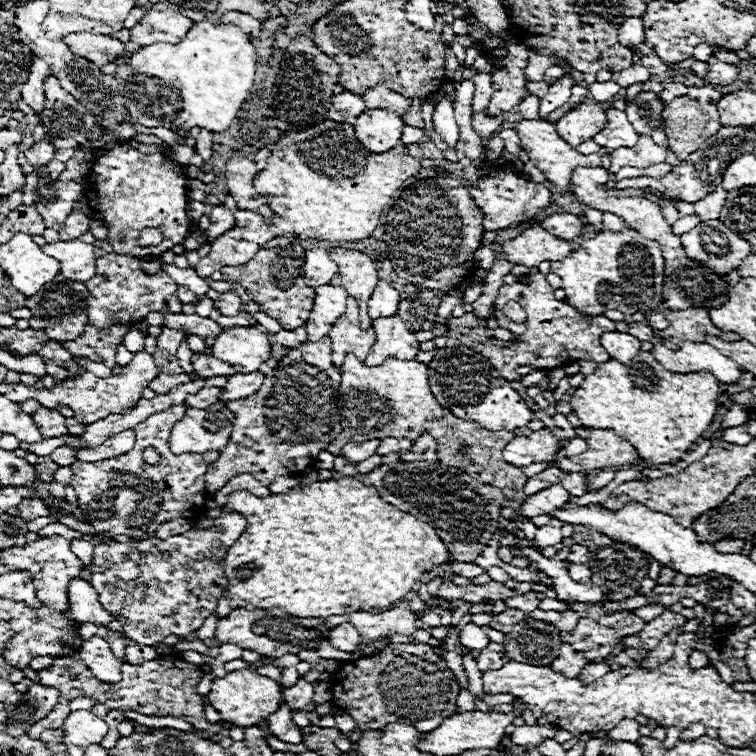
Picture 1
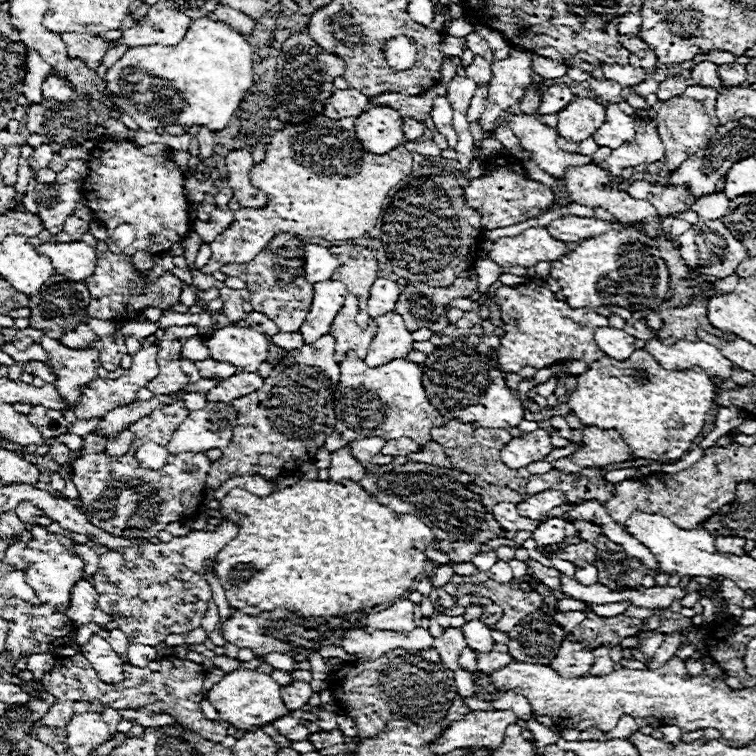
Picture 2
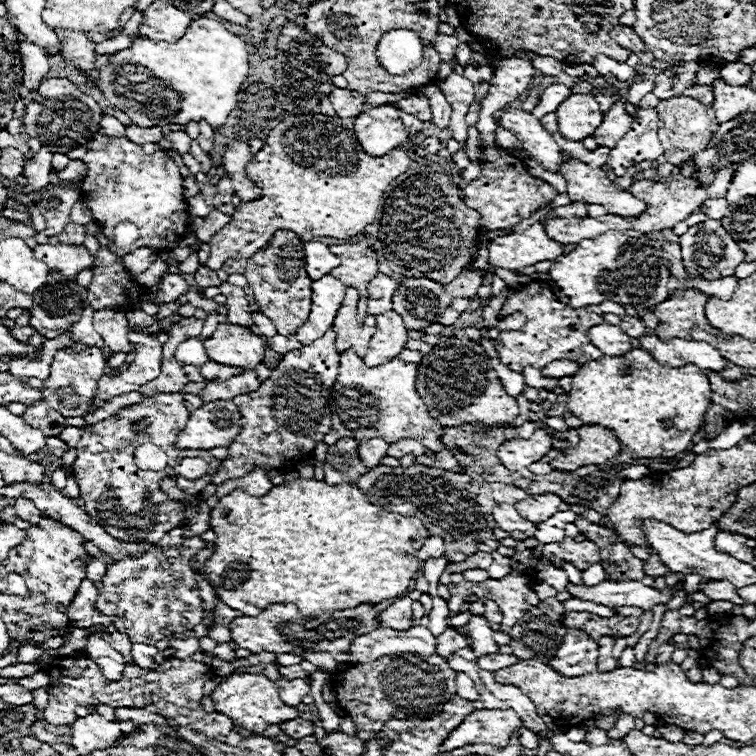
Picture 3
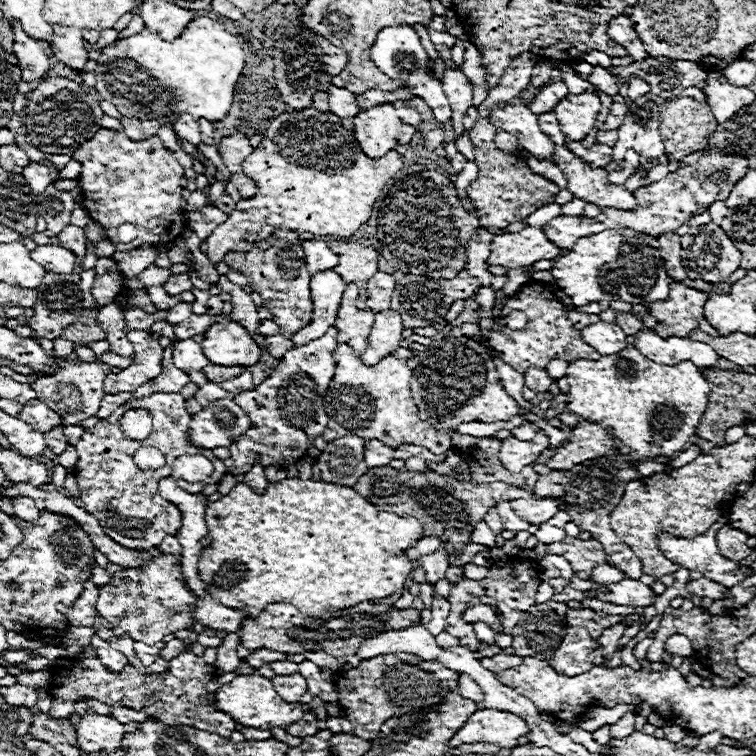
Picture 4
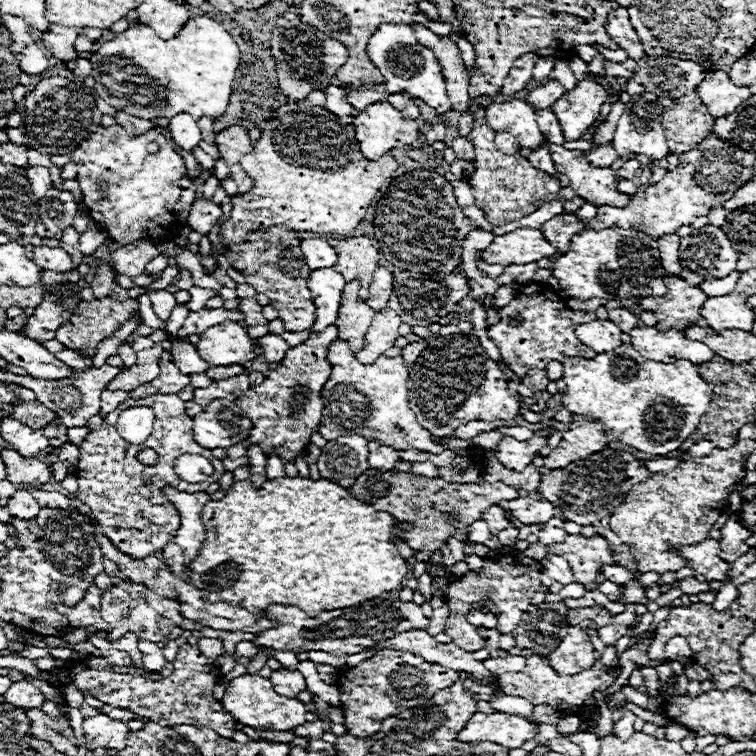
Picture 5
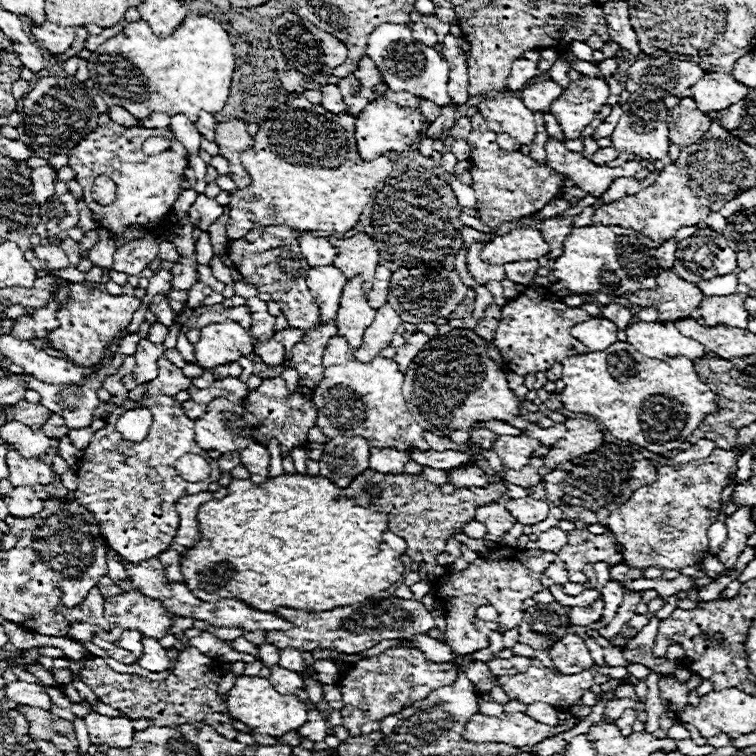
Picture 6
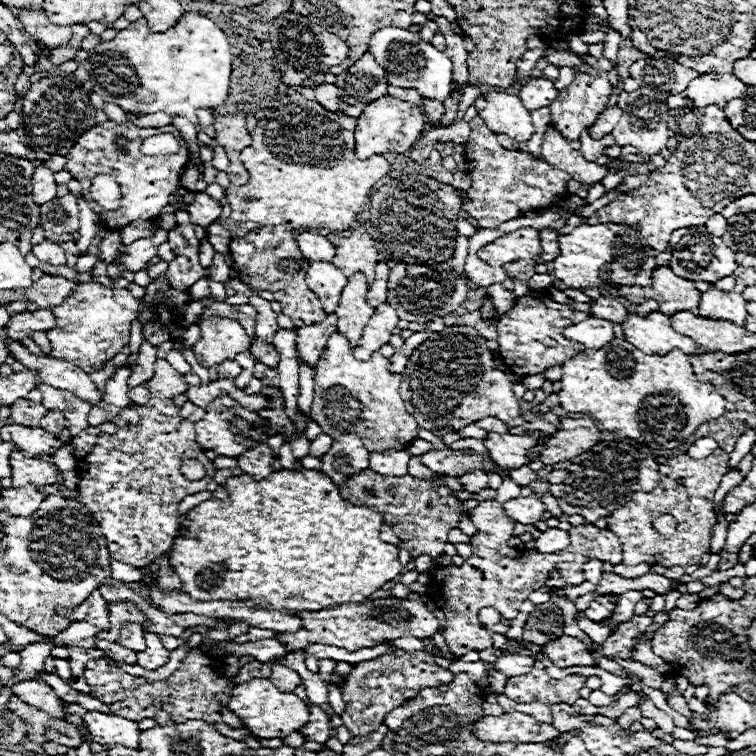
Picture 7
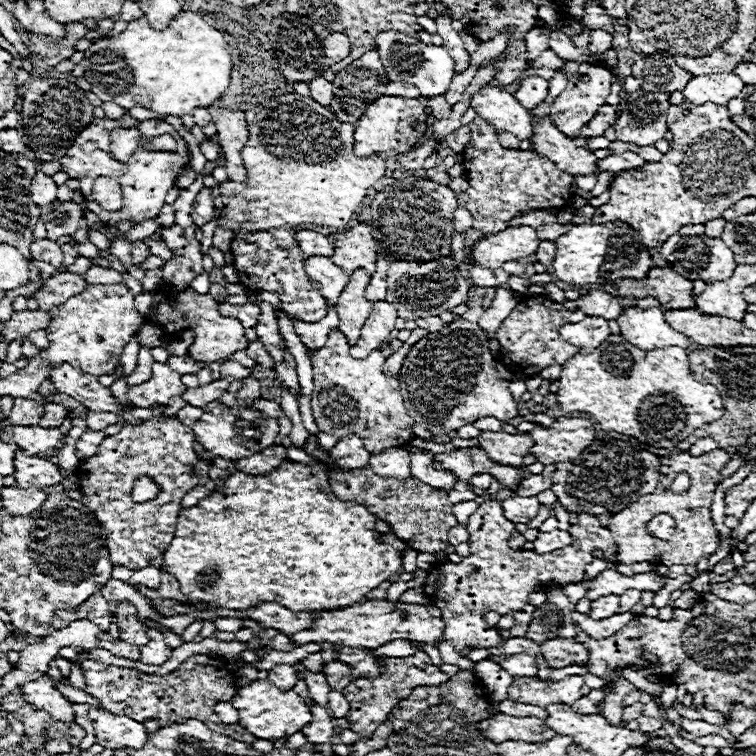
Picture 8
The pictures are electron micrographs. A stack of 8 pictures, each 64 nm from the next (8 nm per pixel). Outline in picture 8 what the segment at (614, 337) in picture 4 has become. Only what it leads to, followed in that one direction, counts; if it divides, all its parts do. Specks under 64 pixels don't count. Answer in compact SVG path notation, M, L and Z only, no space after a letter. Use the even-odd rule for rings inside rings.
M586 316L582 322L564 324L560 328L560 336L580 348L598 348L610 336L610 328L604 318Z

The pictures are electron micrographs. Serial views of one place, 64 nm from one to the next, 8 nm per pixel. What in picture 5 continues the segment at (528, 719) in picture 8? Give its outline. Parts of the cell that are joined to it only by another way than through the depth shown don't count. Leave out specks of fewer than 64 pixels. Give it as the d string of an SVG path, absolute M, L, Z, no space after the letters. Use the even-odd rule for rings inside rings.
M472 714L472 720L458 732L460 742L494 742L506 748L520 748L536 736L536 726L518 714ZM568 715L565 717L561 717L556 729L562 735L568 735L576 732L581 724L581 720L577 715Z

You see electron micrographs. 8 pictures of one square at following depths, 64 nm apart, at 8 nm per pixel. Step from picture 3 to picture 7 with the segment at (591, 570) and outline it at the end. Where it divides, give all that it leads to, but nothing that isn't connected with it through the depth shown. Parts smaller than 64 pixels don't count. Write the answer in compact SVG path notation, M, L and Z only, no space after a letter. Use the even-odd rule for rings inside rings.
M618 564L614 566L614 574L622 576L622 578L638 578L638 576L644 576L646 572L650 572L650 564L640 564L640 566L624 566L624 564Z

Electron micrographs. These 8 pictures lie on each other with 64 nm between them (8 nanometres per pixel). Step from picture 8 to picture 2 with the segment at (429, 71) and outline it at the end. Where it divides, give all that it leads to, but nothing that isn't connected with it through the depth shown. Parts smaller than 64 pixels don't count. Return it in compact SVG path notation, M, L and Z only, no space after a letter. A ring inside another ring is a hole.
M400 36L400 38L394 38L388 48L386 48L386 58L390 62L392 68L396 70L406 70L410 68L414 62L416 62L416 48L414 48L414 42ZM444 96L436 98L430 114L432 114L432 120L434 120L438 132L448 140L448 146L454 148L456 142L458 142L458 134L452 126L452 106L450 106L450 102Z

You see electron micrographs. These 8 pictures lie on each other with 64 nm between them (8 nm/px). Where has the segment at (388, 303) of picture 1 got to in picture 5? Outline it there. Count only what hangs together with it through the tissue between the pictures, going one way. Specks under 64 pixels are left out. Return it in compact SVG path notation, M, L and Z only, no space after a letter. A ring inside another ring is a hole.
M378 268L374 272L374 278L370 282L370 296L366 300L366 304L372 308L372 310L380 310L380 308L386 308L388 304L388 298L392 294L392 282L394 282L394 276L390 270L386 268Z

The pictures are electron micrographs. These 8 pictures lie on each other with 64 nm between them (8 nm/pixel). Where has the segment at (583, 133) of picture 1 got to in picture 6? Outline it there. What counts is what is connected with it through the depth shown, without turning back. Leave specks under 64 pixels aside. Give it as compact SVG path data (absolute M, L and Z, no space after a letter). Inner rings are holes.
M582 76L572 82L558 100L552 102L550 112L556 116L562 132L568 140L582 136L582 130L594 120L600 108L606 104L608 84L602 78Z

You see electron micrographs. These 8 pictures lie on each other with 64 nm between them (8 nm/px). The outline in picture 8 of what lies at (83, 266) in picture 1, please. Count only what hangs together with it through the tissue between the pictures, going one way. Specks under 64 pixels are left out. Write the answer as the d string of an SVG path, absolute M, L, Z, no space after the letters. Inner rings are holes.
M44 238L44 240L36 240L36 242L32 242L32 246L30 246L30 254L32 254L32 258L34 260L42 260L42 262L48 262L48 264L52 264L52 266L62 266L62 250L60 250L60 246L54 242L54 240L48 240L48 238Z

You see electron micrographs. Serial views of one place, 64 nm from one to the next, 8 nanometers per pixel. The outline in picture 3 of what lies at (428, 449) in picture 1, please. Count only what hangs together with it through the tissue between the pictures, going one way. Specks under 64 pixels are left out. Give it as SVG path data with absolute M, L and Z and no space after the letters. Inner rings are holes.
M440 450L436 452L434 456L416 456L414 458L416 462L420 464L426 464L426 466L436 466L436 468L444 468L444 470L456 470L456 472L462 472L462 468L458 466L458 462L454 460L454 456L448 452L448 450Z

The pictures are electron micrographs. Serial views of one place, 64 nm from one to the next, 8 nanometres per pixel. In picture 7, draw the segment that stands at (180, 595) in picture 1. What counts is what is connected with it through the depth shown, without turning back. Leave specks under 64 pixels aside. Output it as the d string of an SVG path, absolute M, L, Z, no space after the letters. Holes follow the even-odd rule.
M120 600L120 602L110 602L108 604L108 618L110 618L110 630L108 632L100 632L100 638L108 640L108 642L116 642L120 628L124 622L136 622L142 628L146 626L148 618L142 610L136 608L134 602L128 600Z

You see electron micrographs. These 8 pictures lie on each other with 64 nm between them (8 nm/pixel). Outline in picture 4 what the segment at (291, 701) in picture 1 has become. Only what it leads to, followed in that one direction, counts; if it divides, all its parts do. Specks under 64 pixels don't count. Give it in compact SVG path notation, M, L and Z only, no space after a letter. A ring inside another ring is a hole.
M300 674L294 676L274 676L272 678L276 692L280 692L280 696L284 696L284 700L296 700L300 702L300 696L304 692L308 692L308 684Z

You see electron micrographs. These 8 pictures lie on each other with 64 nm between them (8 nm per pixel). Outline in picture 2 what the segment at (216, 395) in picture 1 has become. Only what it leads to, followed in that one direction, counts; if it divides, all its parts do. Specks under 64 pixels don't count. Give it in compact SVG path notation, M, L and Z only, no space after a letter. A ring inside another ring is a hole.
M190 392L184 396L184 404L190 408L190 410L196 410L196 408L204 408L208 404L206 400L206 392Z

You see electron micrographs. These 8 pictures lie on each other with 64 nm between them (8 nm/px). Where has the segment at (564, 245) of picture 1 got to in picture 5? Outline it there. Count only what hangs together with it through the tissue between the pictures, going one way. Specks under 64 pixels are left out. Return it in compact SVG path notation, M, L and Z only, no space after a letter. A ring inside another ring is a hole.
M518 228L504 236L494 236L494 242L484 252L488 264L530 264L540 258L552 258L558 250L536 228Z

